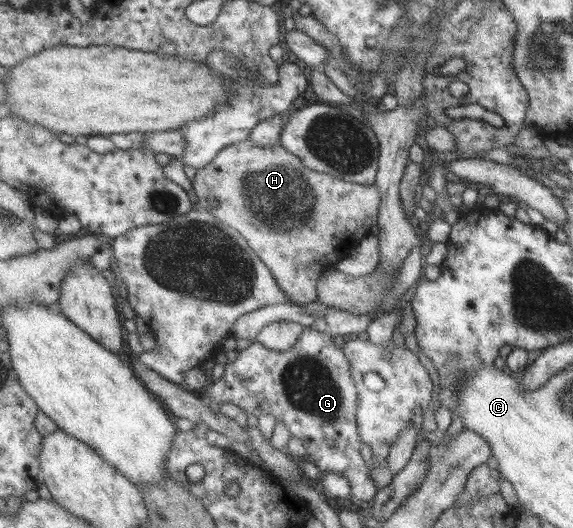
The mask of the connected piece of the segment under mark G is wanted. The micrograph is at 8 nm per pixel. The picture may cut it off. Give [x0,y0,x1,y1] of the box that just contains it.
[198,327,377,507]

